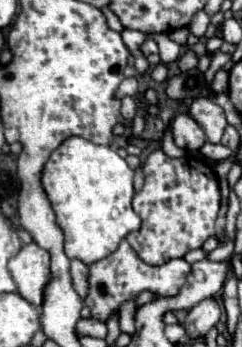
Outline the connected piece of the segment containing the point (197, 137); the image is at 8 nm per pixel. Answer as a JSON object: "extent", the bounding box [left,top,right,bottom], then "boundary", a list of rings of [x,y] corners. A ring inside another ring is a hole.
{"extent":[172,115,206,153],"boundary":[[[178,115],[172,121],[172,135],[174,135],[174,143],[190,153],[198,151],[206,143],[206,133],[190,115]]]}

